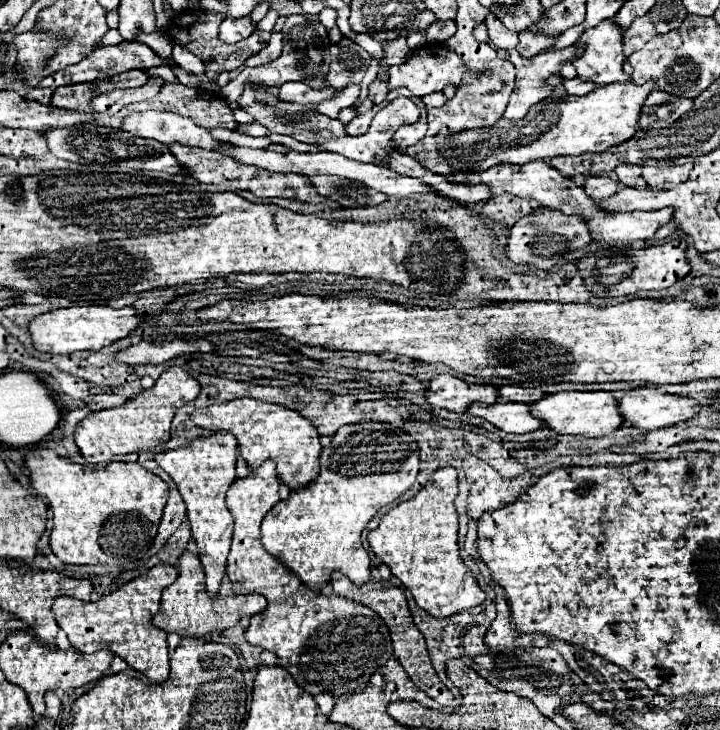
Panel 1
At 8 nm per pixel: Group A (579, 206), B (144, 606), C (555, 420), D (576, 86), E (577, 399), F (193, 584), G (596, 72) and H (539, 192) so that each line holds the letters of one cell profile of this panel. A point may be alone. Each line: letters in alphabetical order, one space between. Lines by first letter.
A H
B
C E
D
F
G

